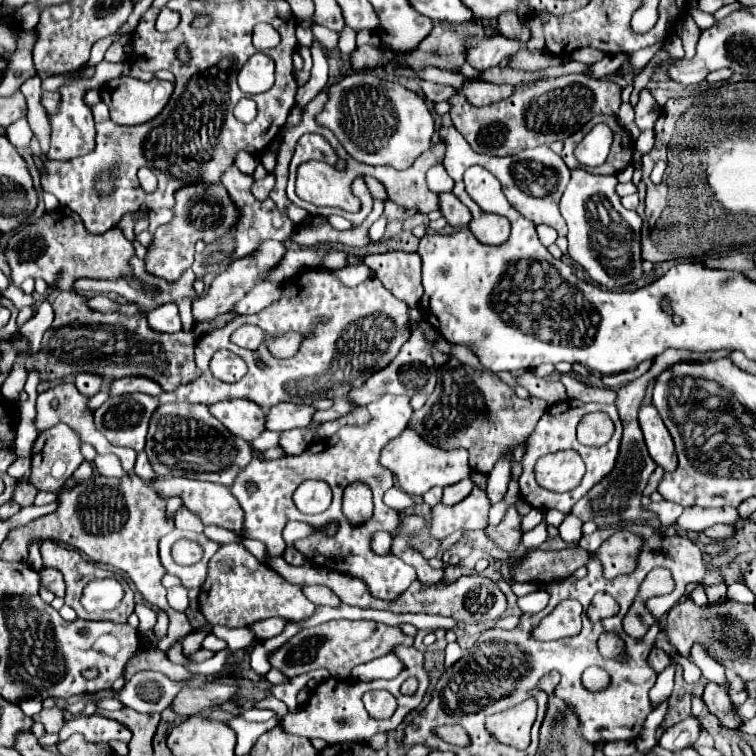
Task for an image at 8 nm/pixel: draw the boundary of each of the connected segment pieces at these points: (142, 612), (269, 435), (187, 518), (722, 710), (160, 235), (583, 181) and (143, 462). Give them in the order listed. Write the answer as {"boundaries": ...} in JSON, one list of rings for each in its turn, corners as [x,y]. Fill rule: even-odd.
{"boundaries":[[[[136,604],[134,612],[138,614],[138,618],[140,618],[140,630],[150,630],[148,626],[152,626],[152,624],[156,622],[154,610],[150,610],[146,604]]],[[[264,432],[260,438],[256,438],[252,442],[252,448],[256,450],[266,450],[266,448],[274,448],[278,444],[278,434],[276,432]]],[[[182,505],[175,514],[175,527],[181,530],[193,531],[201,533],[204,530],[204,525],[201,520],[192,514],[188,509]]],[[[708,684],[704,690],[704,702],[708,706],[708,710],[720,720],[722,726],[730,728],[730,730],[738,730],[742,724],[742,718],[738,716],[738,712],[734,710],[734,704],[728,698],[728,692],[716,684]]],[[[192,184],[178,190],[176,196],[176,208],[174,208],[174,220],[166,226],[160,226],[152,240],[154,244],[148,248],[146,254],[146,270],[154,276],[166,278],[168,282],[174,282],[180,278],[180,274],[192,266],[194,262],[194,244],[198,240],[204,240],[212,250],[222,248],[222,240],[228,232],[228,228],[236,222],[238,210],[232,204],[226,188],[222,184]],[[182,208],[188,218],[182,222]]],[[[574,168],[560,200],[560,212],[568,224],[568,254],[596,284],[608,290],[622,290],[640,280],[644,262],[640,248],[642,218],[620,204],[616,184],[616,176],[598,176],[584,168]]],[[[146,452],[138,454],[138,460],[136,460],[136,468],[134,468],[134,472],[136,472],[138,476],[142,476],[146,482],[148,482],[148,480],[152,480],[152,478],[156,478],[156,474],[154,474],[154,470],[152,470],[150,462],[148,462]]]]}

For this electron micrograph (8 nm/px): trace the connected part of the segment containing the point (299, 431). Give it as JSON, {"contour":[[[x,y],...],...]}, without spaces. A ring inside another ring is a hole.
{"contour":[[[296,428],[296,430],[288,430],[282,434],[280,438],[280,446],[286,454],[300,454],[308,444],[304,440],[306,428]]]}

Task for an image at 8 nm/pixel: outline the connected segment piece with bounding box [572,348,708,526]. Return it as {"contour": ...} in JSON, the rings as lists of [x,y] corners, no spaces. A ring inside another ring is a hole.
{"contour":[[[666,350],[662,352],[654,364],[650,366],[650,370],[646,374],[642,374],[640,378],[636,378],[634,382],[630,382],[628,386],[622,386],[618,390],[618,400],[616,400],[616,408],[620,412],[620,420],[624,424],[624,436],[622,436],[622,448],[620,448],[620,456],[616,462],[616,468],[610,476],[604,478],[604,482],[600,482],[598,486],[594,486],[574,508],[572,514],[576,514],[582,522],[596,522],[598,526],[614,526],[618,522],[636,522],[636,520],[650,520],[652,512],[644,510],[642,506],[642,492],[646,488],[648,476],[654,472],[656,464],[650,458],[646,444],[644,444],[644,436],[638,424],[638,410],[642,406],[644,394],[646,394],[646,386],[650,382],[650,378],[658,378],[658,374],[662,374],[662,370],[668,370],[670,366],[678,364],[678,362],[704,362],[708,358],[708,354],[694,354],[688,350]]]}

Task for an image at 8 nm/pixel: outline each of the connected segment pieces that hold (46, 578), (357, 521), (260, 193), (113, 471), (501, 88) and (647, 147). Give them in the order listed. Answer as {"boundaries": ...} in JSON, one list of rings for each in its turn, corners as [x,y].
{"boundaries":[[[[44,568],[40,576],[42,576],[44,586],[46,586],[50,592],[54,592],[54,594],[60,596],[60,598],[64,598],[64,578],[62,578],[62,572],[58,572],[58,570],[54,570],[54,568]]],[[[354,482],[346,486],[342,497],[342,512],[352,526],[360,526],[370,520],[374,504],[372,491],[364,482]]],[[[268,173],[262,180],[256,180],[254,186],[252,186],[252,194],[258,198],[258,200],[266,200],[270,190],[274,188],[276,183],[276,178],[273,173]]],[[[113,454],[97,455],[94,459],[94,466],[98,468],[98,472],[104,477],[120,478],[127,474],[122,466],[120,466],[118,457]]],[[[466,80],[462,88],[464,88],[466,100],[474,106],[494,104],[498,100],[512,96],[512,92],[514,92],[514,86],[492,84],[492,82],[484,82],[484,80]]],[[[642,131],[642,134],[640,134],[638,140],[636,140],[636,150],[638,150],[640,154],[648,154],[652,148],[654,148],[654,131]]]]}

